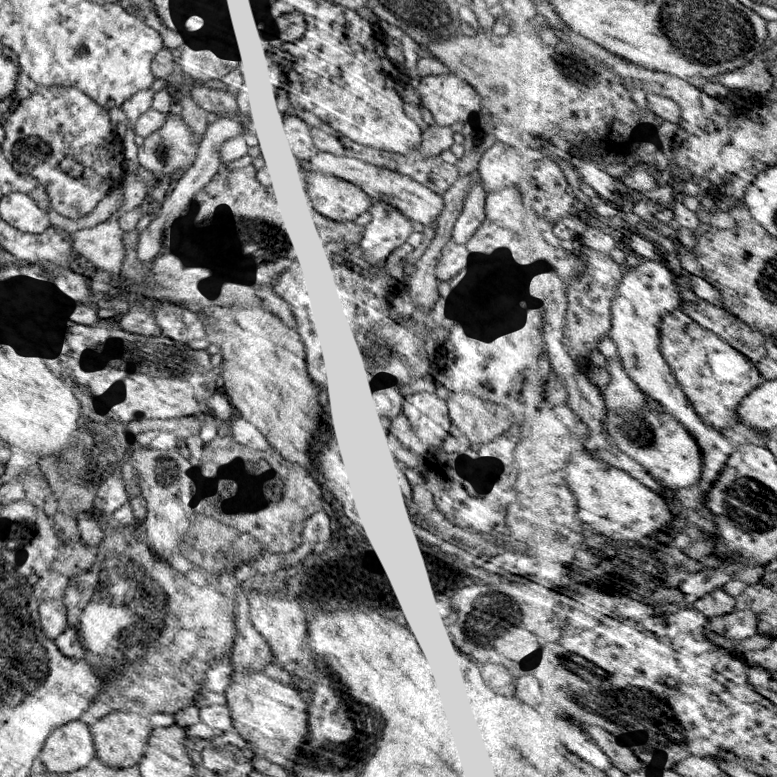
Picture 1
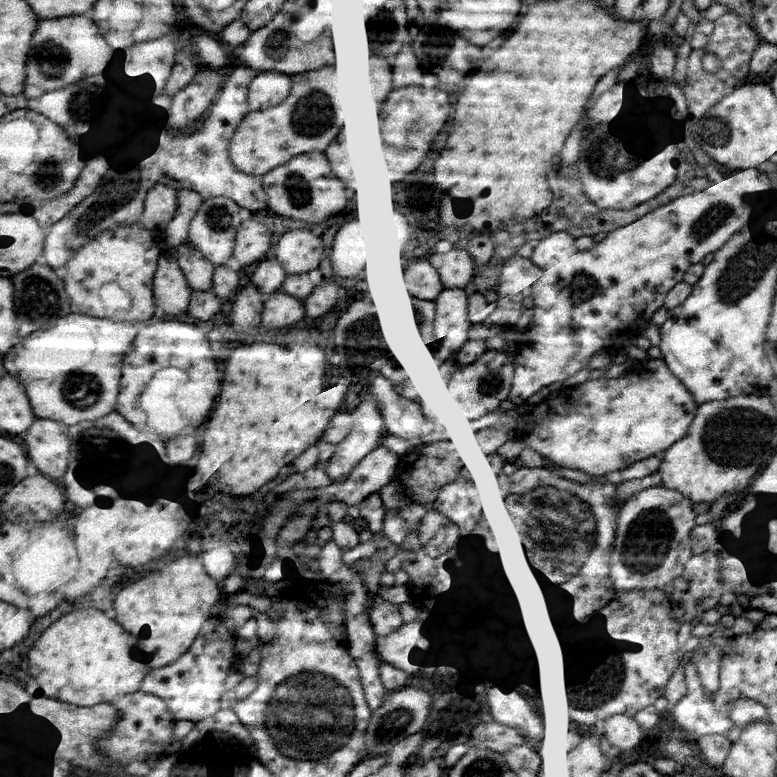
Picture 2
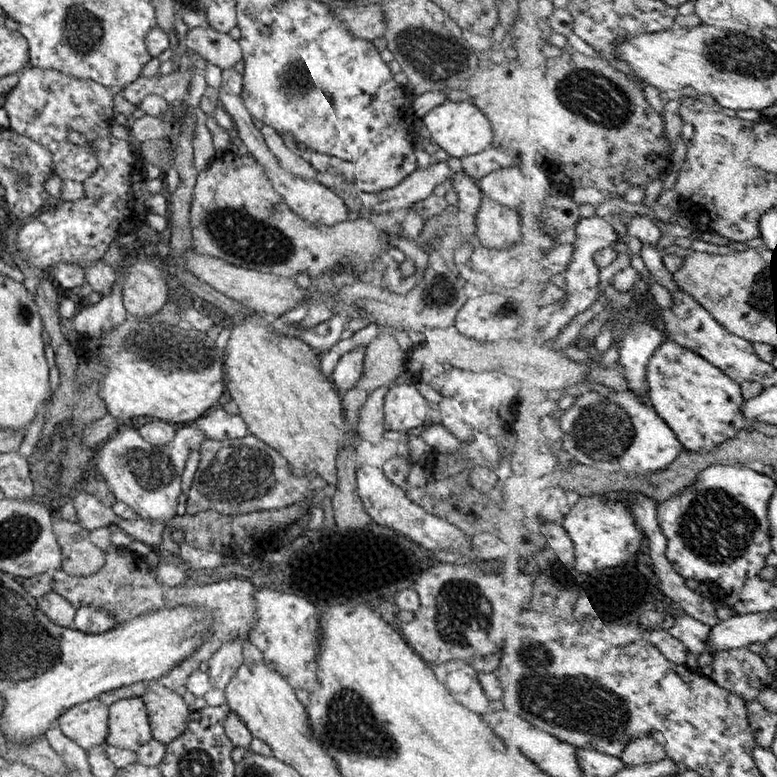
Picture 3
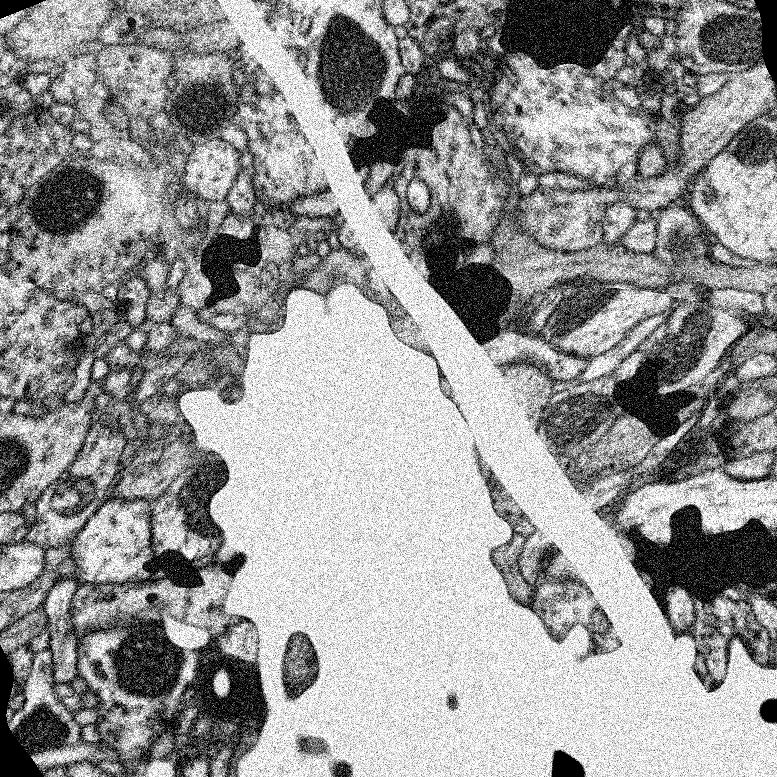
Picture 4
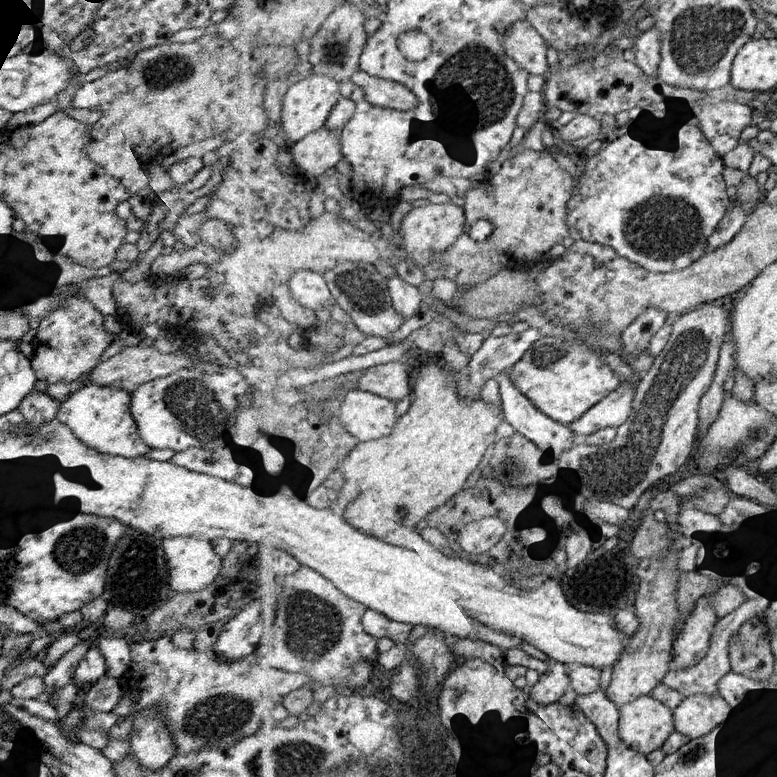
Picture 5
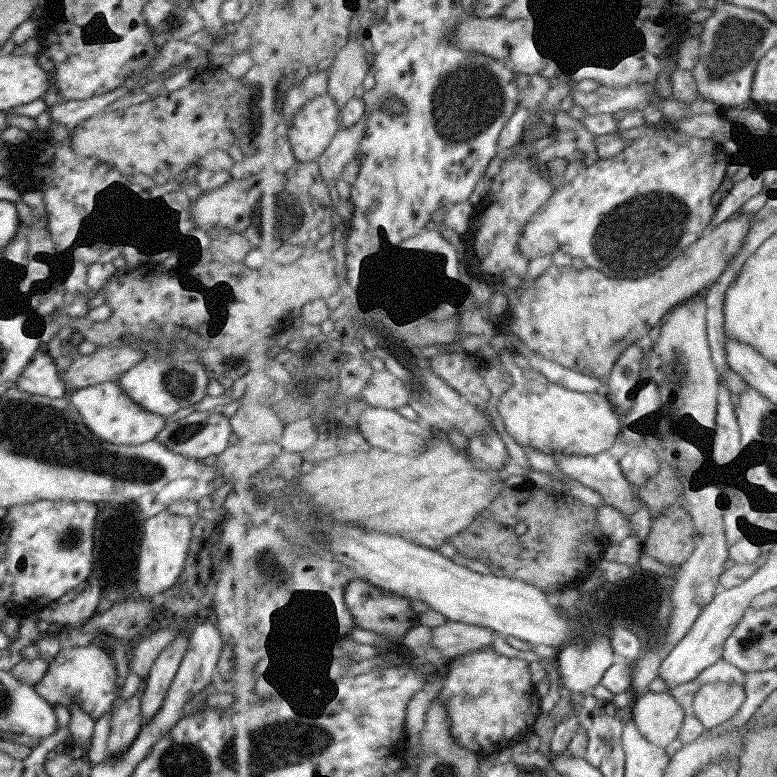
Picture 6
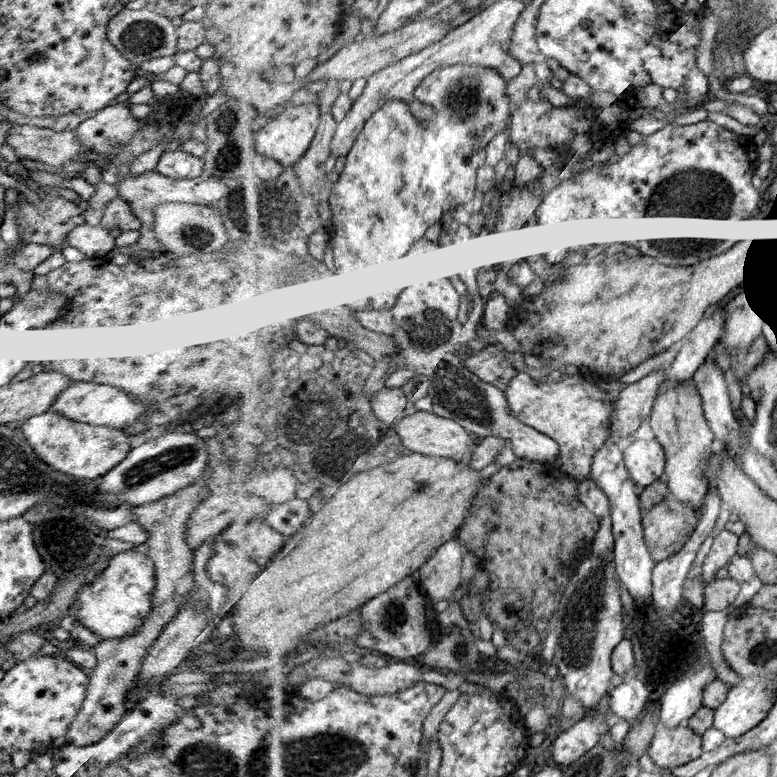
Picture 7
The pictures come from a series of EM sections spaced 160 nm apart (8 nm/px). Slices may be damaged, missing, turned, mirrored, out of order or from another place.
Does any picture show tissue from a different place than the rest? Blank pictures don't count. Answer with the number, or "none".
2

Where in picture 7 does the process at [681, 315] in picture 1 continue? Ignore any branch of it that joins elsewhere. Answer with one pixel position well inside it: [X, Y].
[86, 451]

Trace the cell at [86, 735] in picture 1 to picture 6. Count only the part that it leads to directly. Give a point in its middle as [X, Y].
[714, 704]

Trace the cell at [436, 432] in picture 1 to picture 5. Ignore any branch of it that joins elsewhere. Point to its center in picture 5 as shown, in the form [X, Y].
[369, 417]

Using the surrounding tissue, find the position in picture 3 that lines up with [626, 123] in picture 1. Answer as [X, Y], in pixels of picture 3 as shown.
[636, 149]

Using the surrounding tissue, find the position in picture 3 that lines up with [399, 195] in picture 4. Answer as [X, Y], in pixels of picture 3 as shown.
[291, 203]

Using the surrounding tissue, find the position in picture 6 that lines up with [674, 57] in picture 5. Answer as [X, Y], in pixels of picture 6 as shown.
[703, 61]

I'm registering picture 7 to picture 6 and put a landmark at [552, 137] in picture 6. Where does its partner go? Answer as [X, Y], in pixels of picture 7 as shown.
[551, 137]

